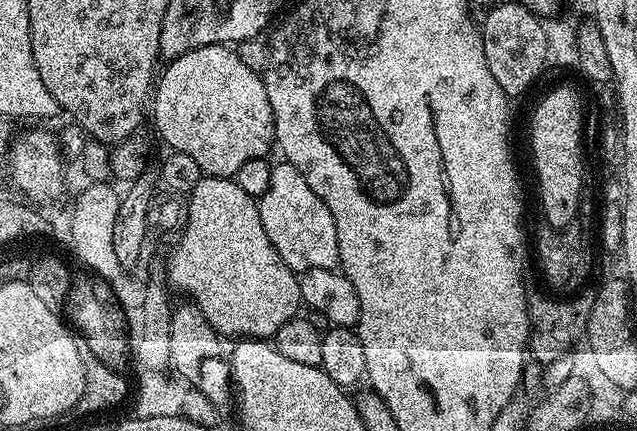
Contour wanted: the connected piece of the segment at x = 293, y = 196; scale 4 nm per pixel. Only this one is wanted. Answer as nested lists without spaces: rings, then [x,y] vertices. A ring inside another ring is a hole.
[[[280,160],[273,165],[270,186],[258,199],[258,205],[262,228],[266,228],[270,244],[278,248],[278,256],[286,260],[290,269],[303,272],[314,268],[335,270],[339,267],[338,232],[334,228],[334,216],[330,216],[330,208],[314,196],[314,188],[306,184],[306,176],[302,176],[294,164]]]

